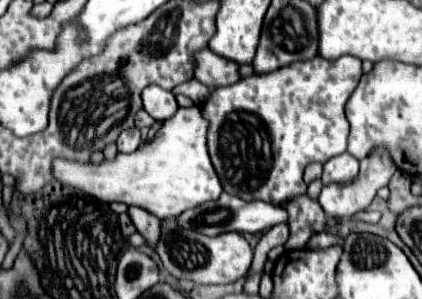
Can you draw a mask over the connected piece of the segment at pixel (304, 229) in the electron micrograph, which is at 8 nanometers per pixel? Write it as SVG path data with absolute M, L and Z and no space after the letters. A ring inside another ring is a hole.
M306 194L290 200L286 204L288 210L288 224L290 224L290 238L286 242L288 250L300 250L306 242L326 230L326 214L318 206L316 200L310 200Z

